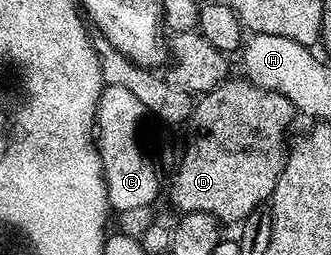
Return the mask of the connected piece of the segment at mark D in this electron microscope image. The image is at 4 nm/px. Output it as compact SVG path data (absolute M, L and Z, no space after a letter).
M246 79L224 80L216 89L202 94L191 110L191 138L182 150L179 164L174 166L175 178L171 181L171 201L180 214L208 213L224 226L243 222L255 209L270 202L271 192L287 162L289 137L287 128L297 117L297 110L285 95L263 89Z

